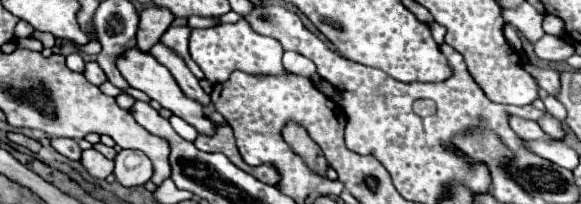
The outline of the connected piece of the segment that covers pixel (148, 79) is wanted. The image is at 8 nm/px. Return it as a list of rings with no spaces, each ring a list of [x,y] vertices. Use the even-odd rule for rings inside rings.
[[[131,48],[131,50],[127,50],[127,52],[117,60],[117,68],[119,68],[121,76],[123,76],[133,88],[137,88],[137,90],[149,94],[151,100],[157,100],[163,108],[171,110],[175,116],[183,118],[185,122],[191,122],[191,126],[197,128],[199,134],[203,134],[203,136],[215,134],[215,130],[217,130],[217,128],[215,128],[215,122],[211,122],[211,120],[207,118],[207,114],[203,112],[203,106],[199,106],[199,102],[193,102],[191,98],[187,98],[187,96],[183,94],[183,90],[179,90],[179,84],[175,82],[175,78],[171,78],[171,74],[167,72],[167,68],[161,66],[151,54],[139,52],[137,48]]]

